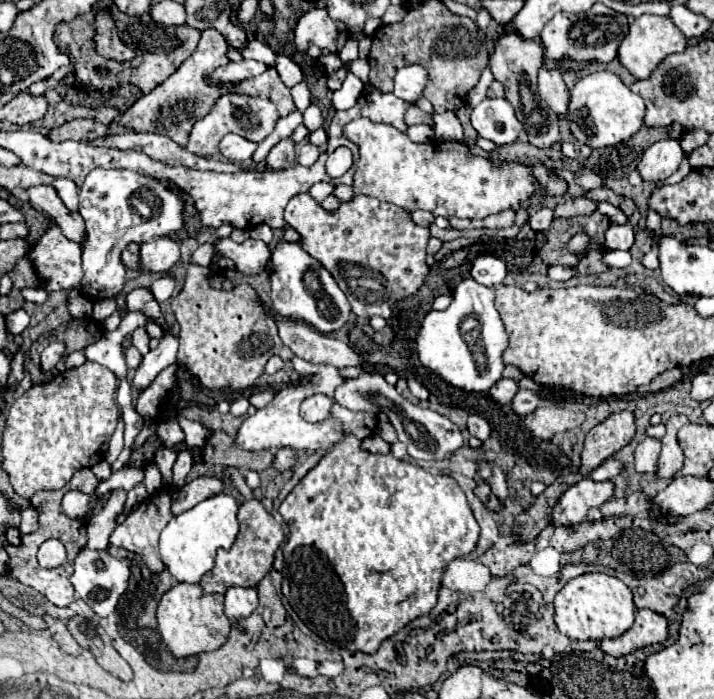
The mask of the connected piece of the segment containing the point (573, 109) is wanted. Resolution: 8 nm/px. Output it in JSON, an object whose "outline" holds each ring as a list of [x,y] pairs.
{"outline":[[[603,70],[577,80],[569,98],[567,122],[573,138],[579,144],[587,144],[591,148],[605,148],[629,140],[643,126],[643,114],[645,114],[643,98],[631,92],[617,74]]]}

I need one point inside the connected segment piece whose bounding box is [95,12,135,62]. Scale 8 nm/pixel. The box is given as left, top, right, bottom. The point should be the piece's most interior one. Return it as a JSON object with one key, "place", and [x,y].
{"place":[108,44]}

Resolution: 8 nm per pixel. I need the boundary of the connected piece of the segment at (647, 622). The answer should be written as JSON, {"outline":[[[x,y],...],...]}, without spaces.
{"outline":[[[637,610],[633,626],[625,634],[617,638],[603,638],[597,642],[597,646],[609,656],[625,656],[643,646],[663,642],[665,638],[667,620],[653,610]]]}

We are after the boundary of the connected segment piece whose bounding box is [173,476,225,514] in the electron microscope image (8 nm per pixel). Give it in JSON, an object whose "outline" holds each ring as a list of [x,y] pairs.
{"outline":[[[217,476],[195,478],[193,482],[179,488],[179,492],[175,492],[175,512],[173,514],[185,512],[187,508],[193,508],[195,504],[223,492],[223,486],[225,486],[223,478],[217,478]]]}

